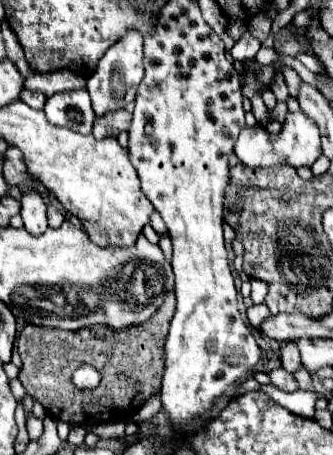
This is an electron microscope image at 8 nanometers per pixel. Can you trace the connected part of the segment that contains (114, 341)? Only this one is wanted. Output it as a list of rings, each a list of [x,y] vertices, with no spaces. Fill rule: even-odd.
[[[167,292],[165,302],[149,320],[125,330],[89,326],[75,332],[65,332],[25,324],[17,342],[19,356],[23,360],[19,380],[33,396],[33,400],[41,402],[47,414],[55,420],[89,418],[91,426],[121,422],[121,418],[137,412],[145,404],[145,400],[161,388],[165,370],[165,338],[173,312],[175,294]],[[81,364],[99,368],[101,384],[95,390],[81,390],[71,382],[73,370]]]

